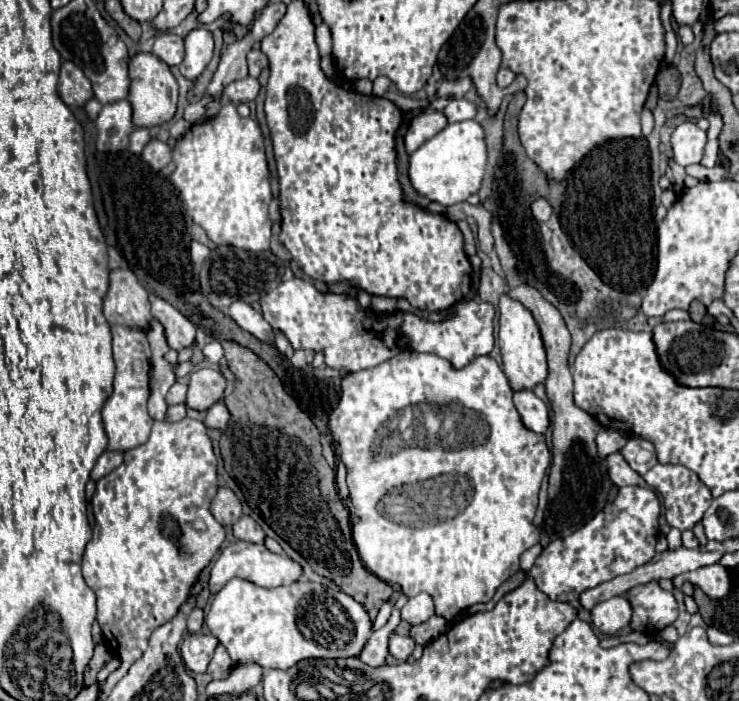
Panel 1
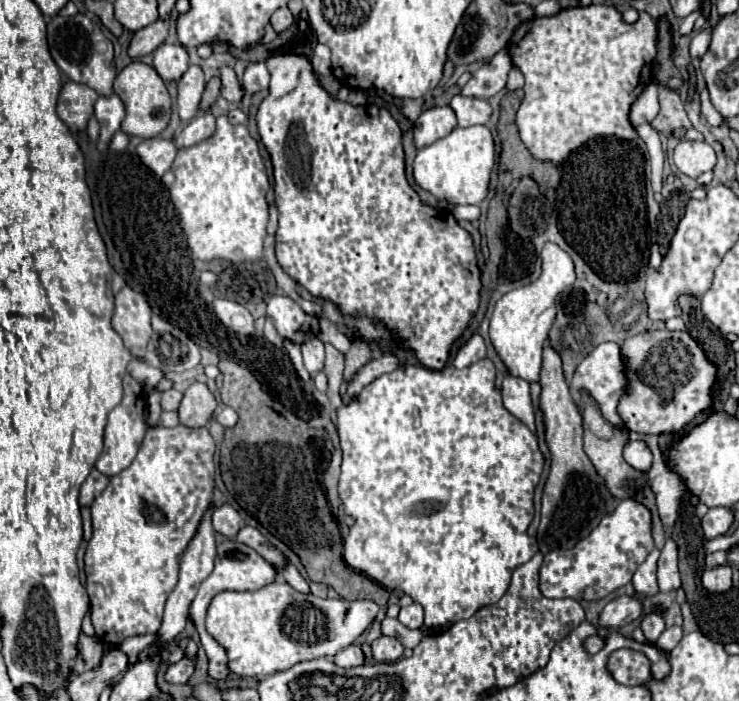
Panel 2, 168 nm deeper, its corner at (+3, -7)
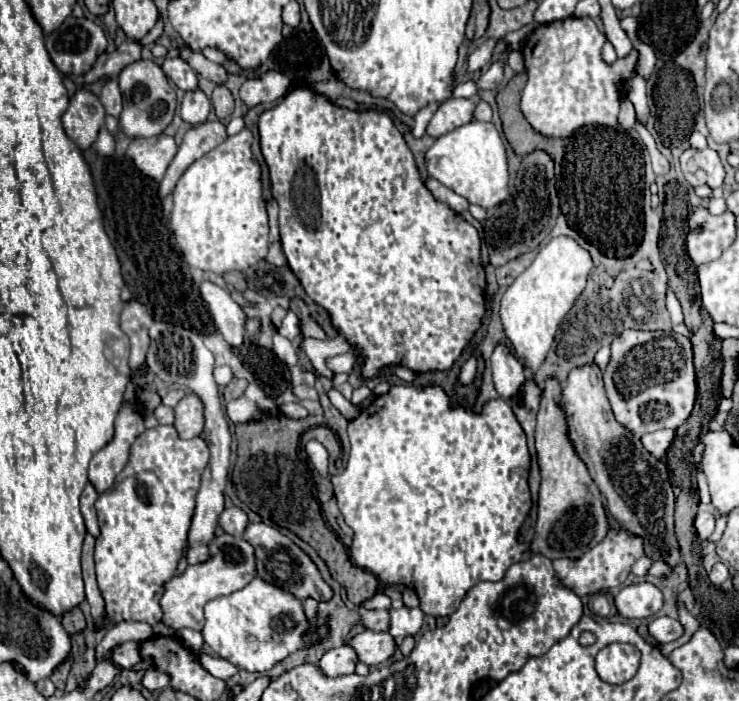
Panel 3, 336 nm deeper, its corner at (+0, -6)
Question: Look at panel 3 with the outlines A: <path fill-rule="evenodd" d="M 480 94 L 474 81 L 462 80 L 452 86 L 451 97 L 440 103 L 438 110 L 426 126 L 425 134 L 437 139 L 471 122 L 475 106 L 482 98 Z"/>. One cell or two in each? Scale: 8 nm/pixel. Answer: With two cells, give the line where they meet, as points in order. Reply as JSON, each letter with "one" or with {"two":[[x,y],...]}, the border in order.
{"A":{"two":[[479,95],[464,97],[450,98]]}}

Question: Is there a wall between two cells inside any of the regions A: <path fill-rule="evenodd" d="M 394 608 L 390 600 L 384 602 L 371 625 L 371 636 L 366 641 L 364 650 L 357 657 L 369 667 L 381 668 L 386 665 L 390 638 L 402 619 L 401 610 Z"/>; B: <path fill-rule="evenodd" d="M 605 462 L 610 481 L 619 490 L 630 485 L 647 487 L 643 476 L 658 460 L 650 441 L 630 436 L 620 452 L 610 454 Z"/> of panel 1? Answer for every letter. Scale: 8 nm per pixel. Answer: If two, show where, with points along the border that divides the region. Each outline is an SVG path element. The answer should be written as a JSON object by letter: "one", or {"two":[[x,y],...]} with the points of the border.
{"A":{"two":[[393,608],[385,623],[371,631]]},"B":{"two":[[620,452],[623,459],[642,477]]}}

